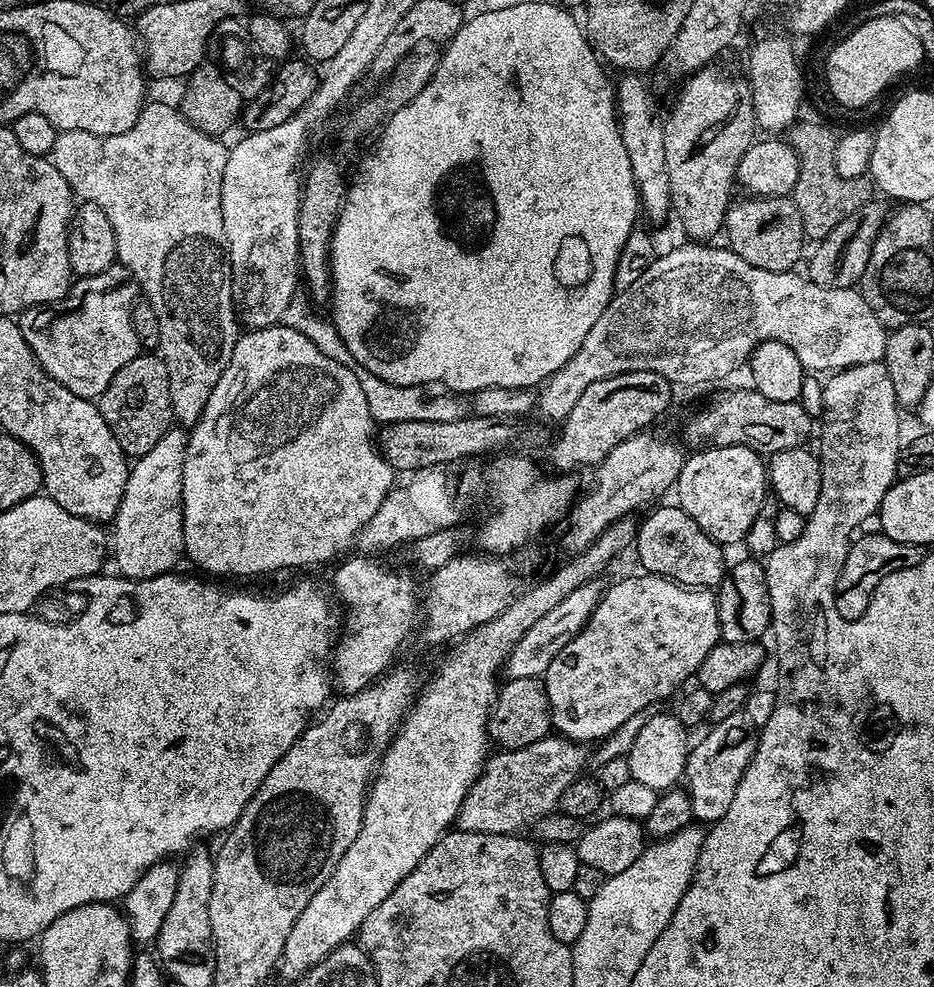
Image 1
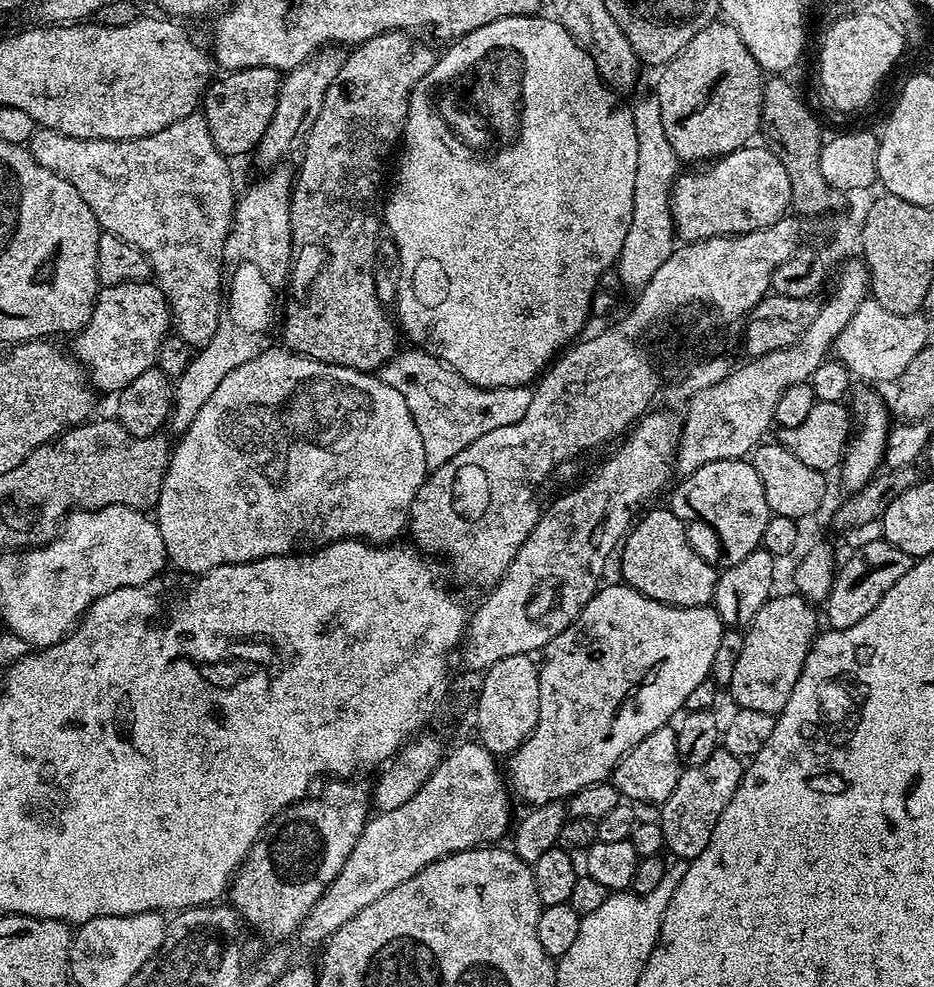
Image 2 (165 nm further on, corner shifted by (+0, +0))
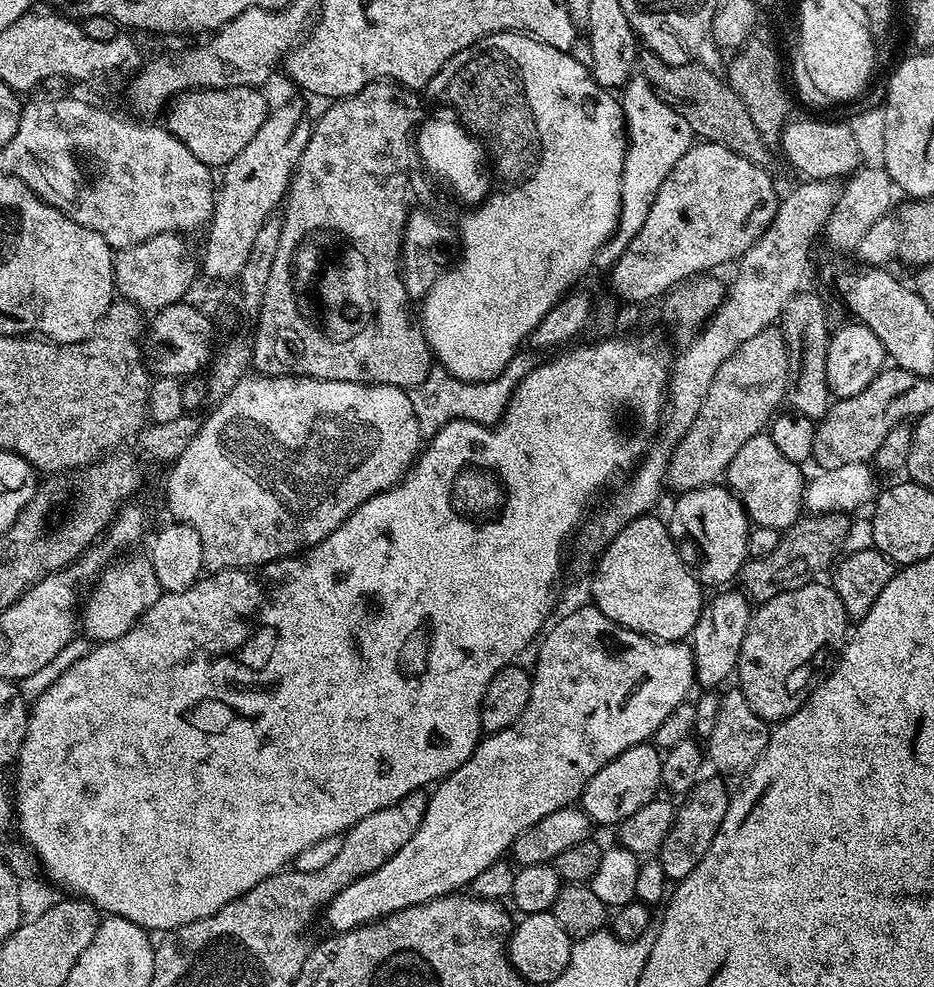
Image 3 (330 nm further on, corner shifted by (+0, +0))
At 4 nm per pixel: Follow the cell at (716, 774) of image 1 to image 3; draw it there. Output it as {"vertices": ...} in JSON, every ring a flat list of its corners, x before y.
{"vertices":[[701,779,683,797,684,805,676,808,676,821,658,853,662,870,669,881,678,882,686,878,686,874,690,874,690,870,694,870,698,862,702,862,706,850,710,850,714,834,718,834,718,826,722,826,722,818,726,818,730,799,730,788,723,784,723,779,720,780]]}

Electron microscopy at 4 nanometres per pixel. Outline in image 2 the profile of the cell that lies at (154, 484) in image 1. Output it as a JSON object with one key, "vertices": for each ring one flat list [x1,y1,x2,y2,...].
{"vertices":[[226,286,224,305,221,305,218,327,213,338,191,357,189,365,175,381,169,429,172,428,176,434,183,434,194,422,210,395,217,390,222,379,230,374,231,370,237,369,245,362,250,362,251,358,269,351,274,340,273,336,273,332,240,332,240,328,236,328,236,320,232,320,232,290]]}

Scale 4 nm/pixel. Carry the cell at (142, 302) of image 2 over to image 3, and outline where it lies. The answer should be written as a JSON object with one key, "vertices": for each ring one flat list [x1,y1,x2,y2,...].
{"vertices":[[181,302,171,304,165,308,159,309,155,313,156,316,151,317,150,323,146,328,146,339,143,341,142,347,146,357,146,363,156,376,175,376,177,378,187,378,203,373,207,369,214,355,214,340,212,344,212,328,214,332,214,324,211,319,208,320,189,302]]}

